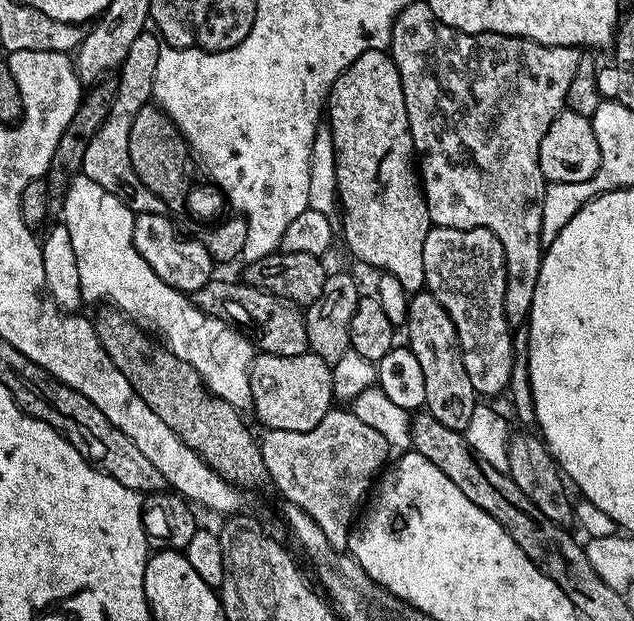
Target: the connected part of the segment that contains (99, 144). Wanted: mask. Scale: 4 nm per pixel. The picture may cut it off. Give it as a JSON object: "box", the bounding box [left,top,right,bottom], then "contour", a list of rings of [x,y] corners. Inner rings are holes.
{"box":[82,32,168,214],"contour":[[[151,32],[139,33],[122,54],[124,66],[120,69],[120,82],[114,85],[112,106],[102,127],[98,127],[98,135],[90,139],[90,147],[86,147],[86,159],[82,166],[83,173],[94,179],[98,187],[106,187],[110,195],[122,199],[122,203],[126,203],[126,207],[130,207],[135,214],[168,213],[168,205],[142,184],[130,163],[130,127],[134,127],[134,115],[138,115],[140,108],[152,101],[154,71],[162,48],[161,38]]]}

